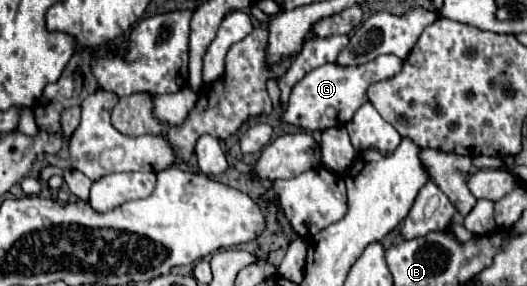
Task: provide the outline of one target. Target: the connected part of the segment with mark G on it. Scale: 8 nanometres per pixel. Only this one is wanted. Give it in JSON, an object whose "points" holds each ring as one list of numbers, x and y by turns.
{"points":[[378,55,376,59,358,67,342,67,338,63,322,65,312,73,308,73,300,83,296,83,290,95,290,103,284,111,284,121,298,125,306,131,316,131,316,129,324,131,328,127,328,117,332,117,334,111,332,121,336,125,346,125,352,119,352,115,368,101,366,89,372,83,394,77,396,73,400,73,400,69,402,69,402,59,398,59,396,55]]}

